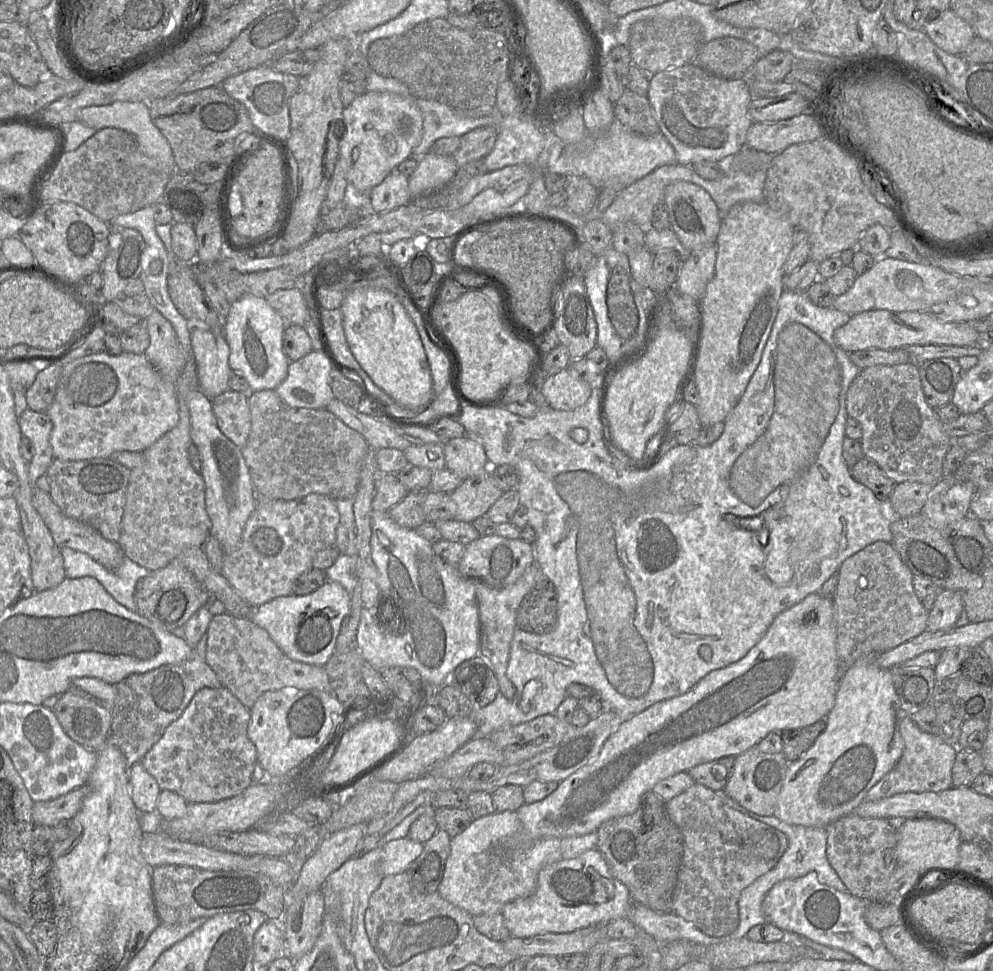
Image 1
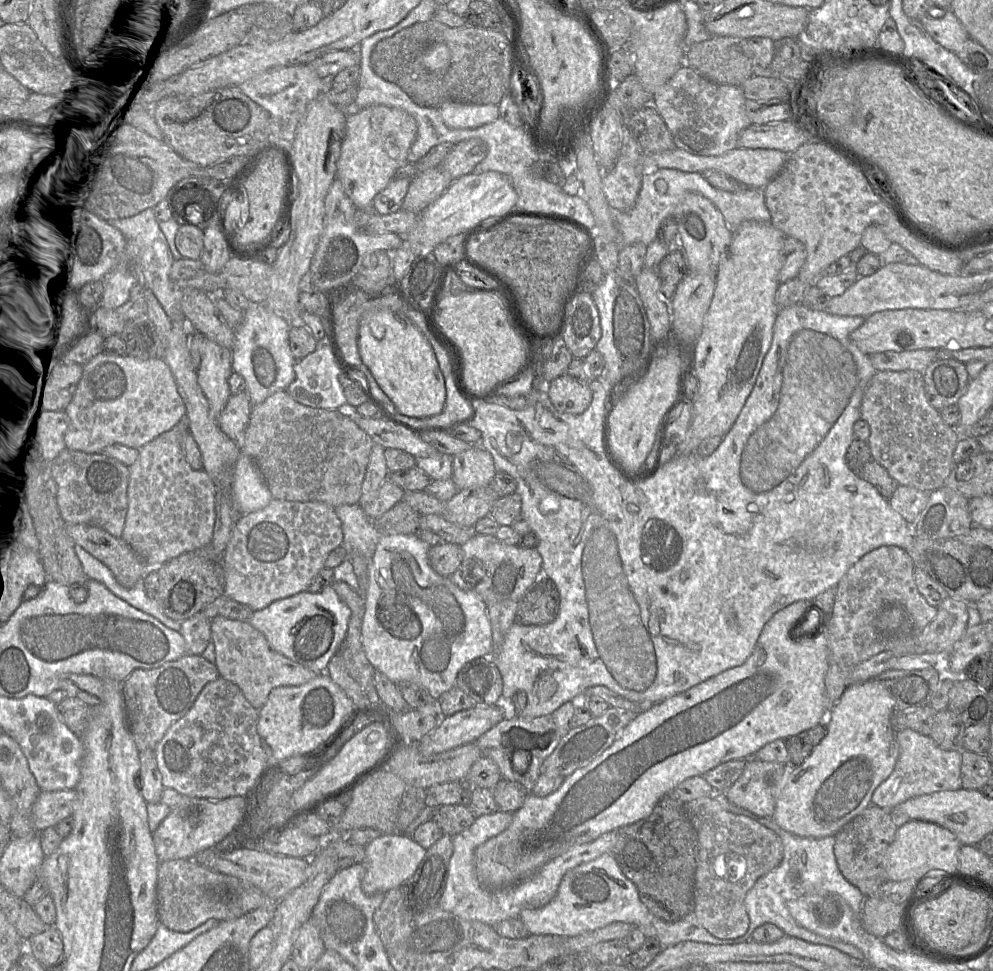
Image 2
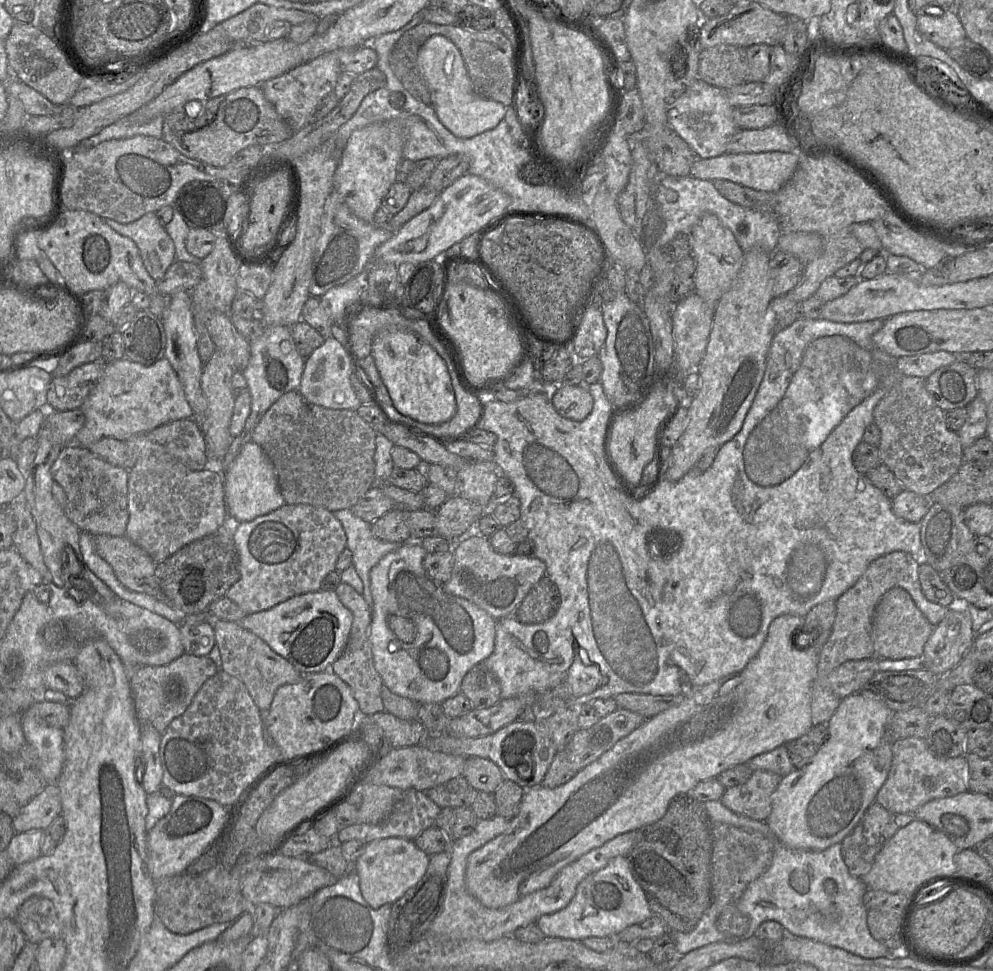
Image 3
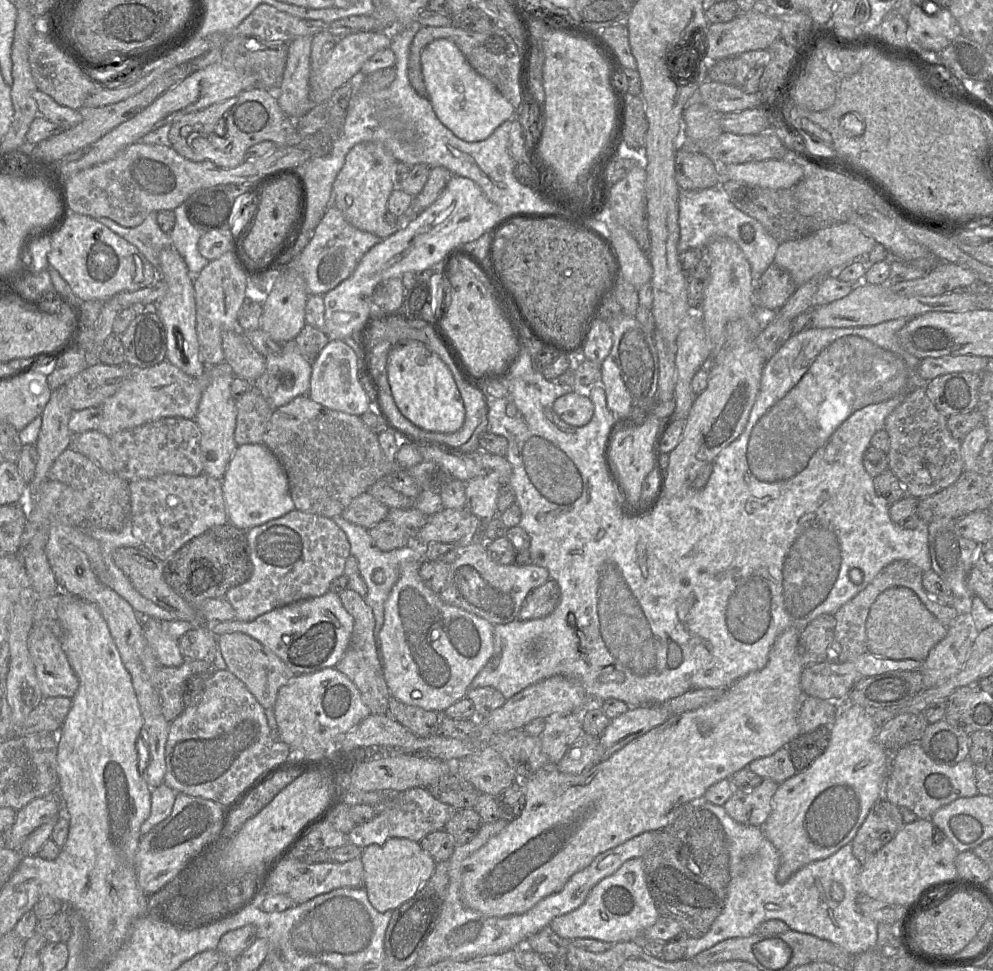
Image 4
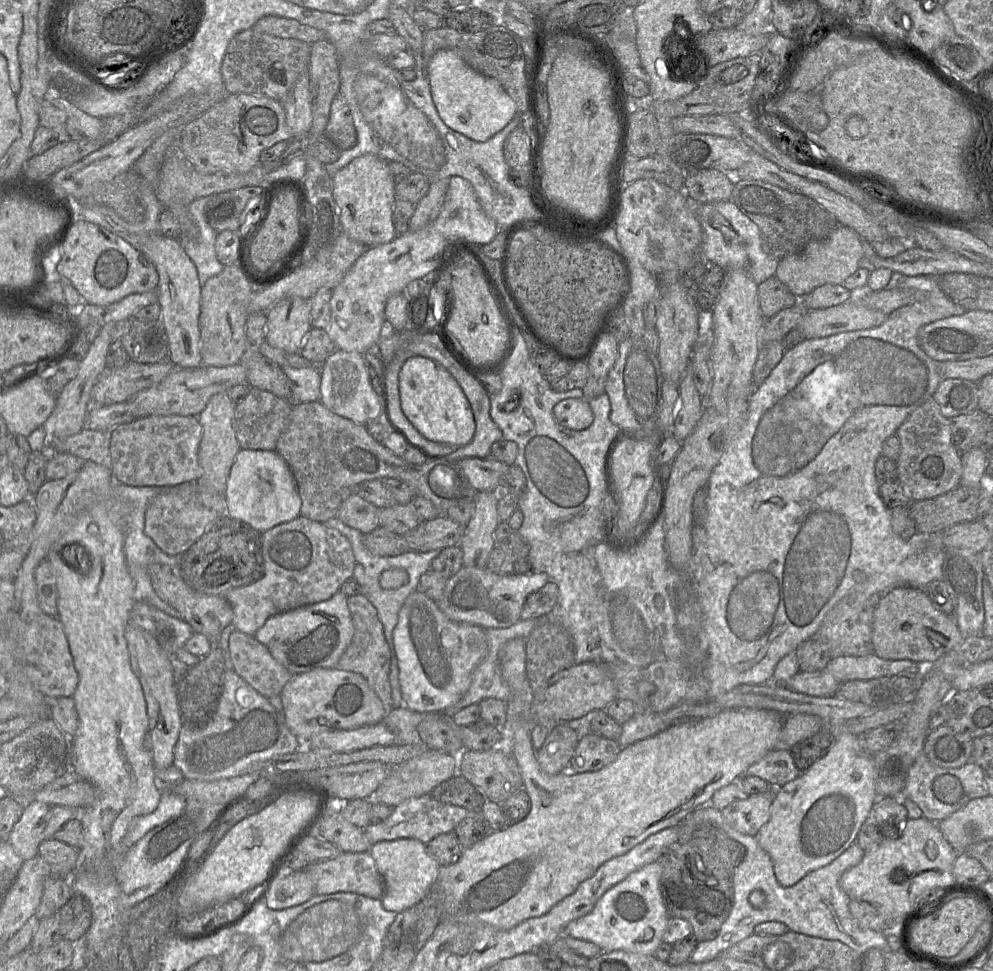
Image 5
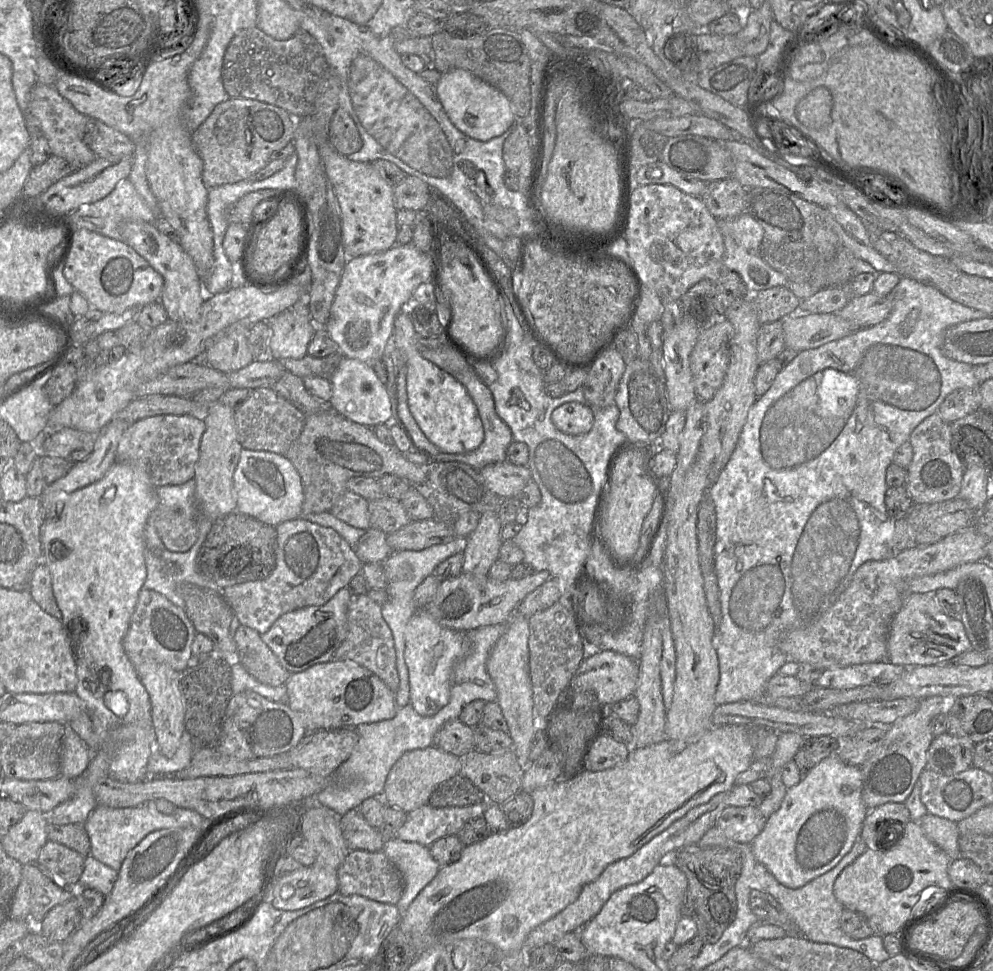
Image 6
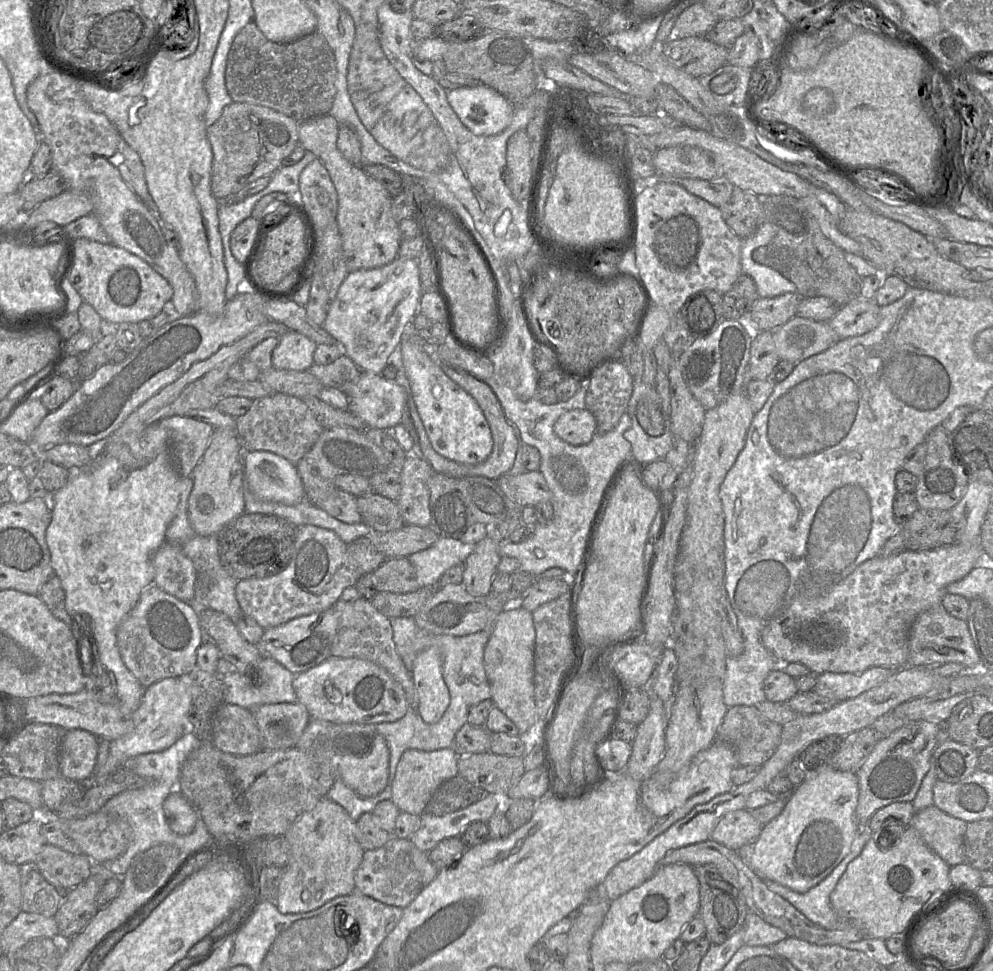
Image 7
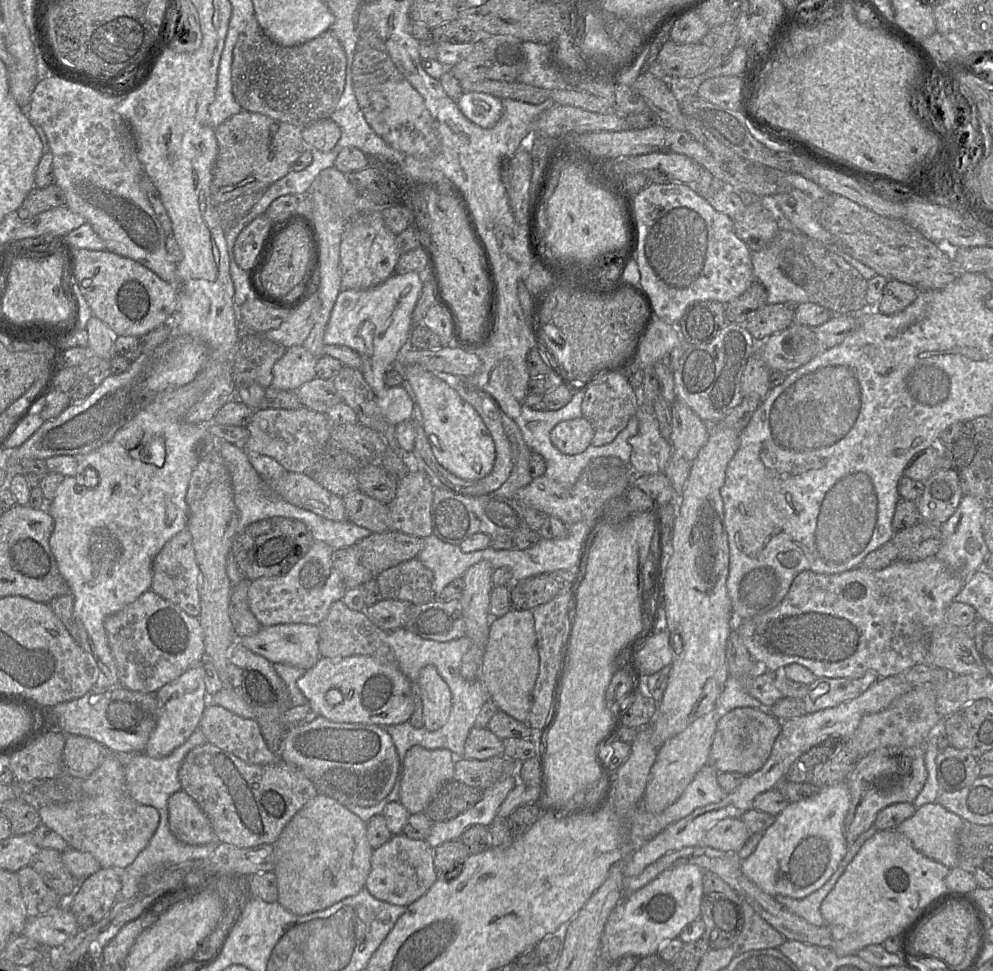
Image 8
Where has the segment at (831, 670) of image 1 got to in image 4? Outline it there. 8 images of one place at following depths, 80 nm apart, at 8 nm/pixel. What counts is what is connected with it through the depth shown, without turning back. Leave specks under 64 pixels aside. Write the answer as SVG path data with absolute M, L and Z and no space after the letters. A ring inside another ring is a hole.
M789 627L776 638L770 652L767 664L758 671L749 673L737 680L720 698L696 710L686 711L673 715L664 724L650 730L646 734L629 742L620 750L604 759L588 771L581 774L565 774L558 771L555 765L550 764L536 772L531 778L523 781L523 791L526 802L520 816L509 822L497 835L493 836L485 845L468 856L462 863L462 881L460 898L463 905L471 910L490 917L505 917L519 915L534 907L540 900L559 892L572 875L588 867L601 853L619 846L627 840L644 832L660 831L669 826L678 815L678 809L685 804L701 801L706 790L720 780L729 779L738 770L748 767L756 759L772 755L780 748L786 747L793 739L801 734L798 713L805 696L801 688L801 674L805 663L799 653L798 638L802 630Z

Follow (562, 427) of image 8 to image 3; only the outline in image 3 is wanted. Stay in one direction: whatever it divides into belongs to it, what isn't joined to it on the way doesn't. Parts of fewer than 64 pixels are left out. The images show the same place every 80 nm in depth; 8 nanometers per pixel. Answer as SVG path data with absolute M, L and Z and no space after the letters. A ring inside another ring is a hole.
M564 383L559 384L552 401L560 416L573 421L584 420L591 413L594 404L588 390Z

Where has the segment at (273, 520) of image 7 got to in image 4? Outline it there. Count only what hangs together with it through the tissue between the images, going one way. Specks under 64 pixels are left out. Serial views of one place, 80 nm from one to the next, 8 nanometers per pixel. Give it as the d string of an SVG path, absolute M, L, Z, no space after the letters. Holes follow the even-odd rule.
M229 521L213 526L182 546L164 563L167 584L192 606L212 598L224 598L227 591L248 581L253 572L246 531Z

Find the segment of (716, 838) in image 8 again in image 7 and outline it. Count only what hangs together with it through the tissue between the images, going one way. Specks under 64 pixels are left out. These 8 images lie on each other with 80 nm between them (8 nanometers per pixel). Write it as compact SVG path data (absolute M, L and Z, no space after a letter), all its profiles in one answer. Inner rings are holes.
M748 809L735 810L719 819L710 839L726 848L738 851L744 845L755 841L761 830L762 825Z

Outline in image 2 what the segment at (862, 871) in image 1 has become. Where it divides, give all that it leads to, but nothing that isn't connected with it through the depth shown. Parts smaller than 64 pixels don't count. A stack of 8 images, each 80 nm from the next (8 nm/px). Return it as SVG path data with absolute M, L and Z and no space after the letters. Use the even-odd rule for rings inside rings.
M870 805L848 822L835 835L834 855L844 878L864 896L874 896L886 880L886 852L894 841L898 827L892 821L891 810Z

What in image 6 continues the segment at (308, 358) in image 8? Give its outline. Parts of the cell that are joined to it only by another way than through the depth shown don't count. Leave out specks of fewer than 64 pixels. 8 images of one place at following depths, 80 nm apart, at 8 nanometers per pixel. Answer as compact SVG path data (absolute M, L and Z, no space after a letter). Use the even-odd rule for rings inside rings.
M309 293L287 310L266 321L272 329L269 342L272 359L300 359L307 355L316 325L316 322L310 319L308 300Z

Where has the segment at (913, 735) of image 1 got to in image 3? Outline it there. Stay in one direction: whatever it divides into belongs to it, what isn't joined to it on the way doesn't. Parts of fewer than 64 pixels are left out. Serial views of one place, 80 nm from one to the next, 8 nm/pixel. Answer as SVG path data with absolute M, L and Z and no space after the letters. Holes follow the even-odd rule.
M908 737L892 741L892 763L887 780L877 793L875 802L893 814L914 815L925 803L968 791L966 756L942 759L928 750L922 738Z

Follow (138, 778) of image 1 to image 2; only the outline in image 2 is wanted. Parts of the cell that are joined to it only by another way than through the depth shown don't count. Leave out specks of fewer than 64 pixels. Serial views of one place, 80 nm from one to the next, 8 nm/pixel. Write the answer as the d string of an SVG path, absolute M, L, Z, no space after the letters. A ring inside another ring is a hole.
M154 749L139 751L139 760L140 769L138 774L141 778L141 794L146 803L160 802L164 786Z

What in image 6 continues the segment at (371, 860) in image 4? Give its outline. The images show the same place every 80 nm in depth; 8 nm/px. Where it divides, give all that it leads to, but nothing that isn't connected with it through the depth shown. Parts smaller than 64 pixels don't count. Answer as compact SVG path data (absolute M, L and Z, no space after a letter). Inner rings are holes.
M386 838L381 849L400 872L404 888L396 907L403 913L440 869L429 849L416 842Z

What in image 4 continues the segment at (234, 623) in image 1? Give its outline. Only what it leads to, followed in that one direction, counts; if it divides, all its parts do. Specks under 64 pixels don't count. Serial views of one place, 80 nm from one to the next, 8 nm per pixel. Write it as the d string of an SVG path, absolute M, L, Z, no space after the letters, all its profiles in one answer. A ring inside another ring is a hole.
M233 632L218 636L217 647L225 660L227 670L246 685L247 689L254 695L265 710L274 706L279 688L296 676L296 674L267 647L244 633Z

